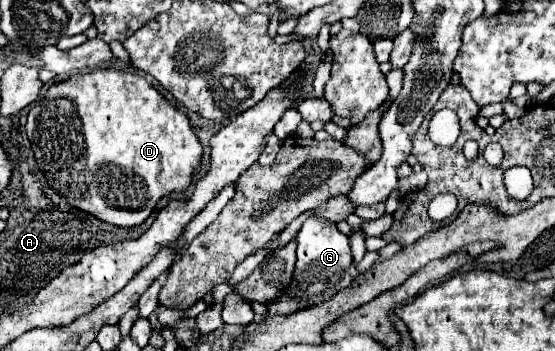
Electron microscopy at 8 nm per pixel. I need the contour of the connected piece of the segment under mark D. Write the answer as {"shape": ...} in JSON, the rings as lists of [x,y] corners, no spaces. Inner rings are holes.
{"shape":[[[114,68],[74,74],[64,82],[52,84],[46,98],[28,112],[26,134],[38,168],[46,174],[48,184],[70,206],[122,228],[142,224],[162,196],[174,190],[184,190],[202,158],[202,144],[196,138],[188,116],[148,86],[142,76]]]}

